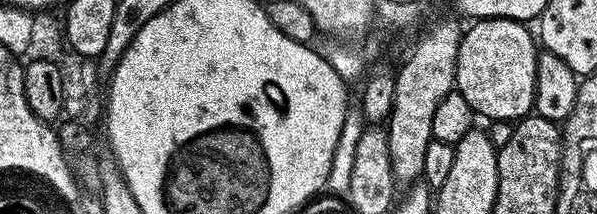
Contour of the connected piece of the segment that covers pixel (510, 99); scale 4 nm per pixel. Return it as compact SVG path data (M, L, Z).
M478 19L472 25L466 26L461 36L455 90L467 99L474 113L486 115L489 121L524 119L534 110L537 96L539 47L534 32L532 35L524 22L511 19Z

